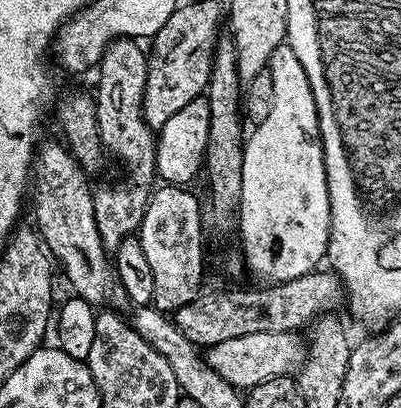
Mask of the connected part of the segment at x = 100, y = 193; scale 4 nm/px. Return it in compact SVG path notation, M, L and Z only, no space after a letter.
M115 38L108 43L96 67L98 94L94 98L94 107L100 140L103 151L122 165L123 178L123 182L93 187L96 228L107 252L117 250L125 238L137 235L156 182L156 134L142 119L148 54L138 46L141 45L135 39Z

